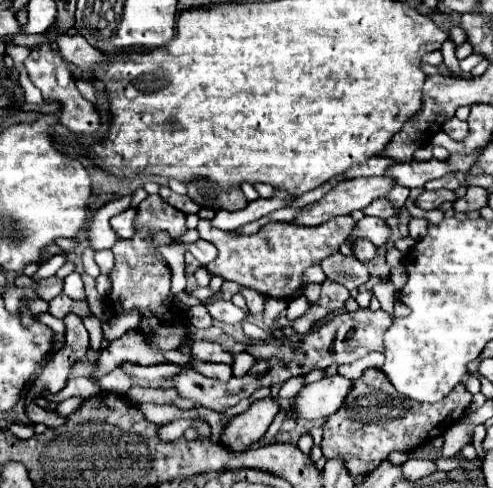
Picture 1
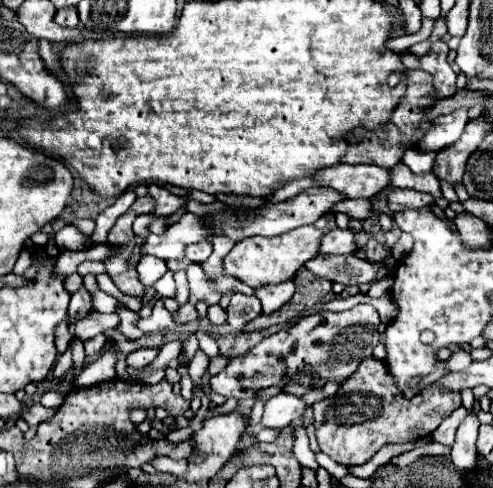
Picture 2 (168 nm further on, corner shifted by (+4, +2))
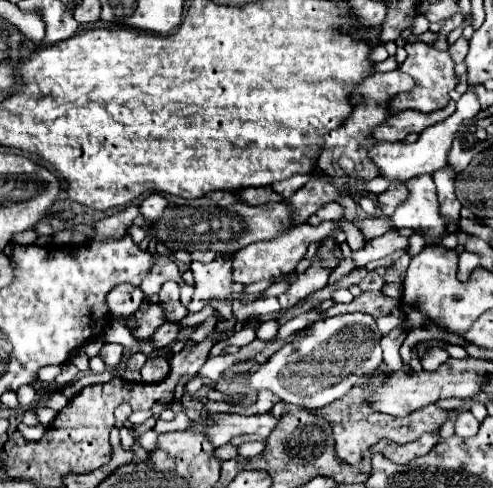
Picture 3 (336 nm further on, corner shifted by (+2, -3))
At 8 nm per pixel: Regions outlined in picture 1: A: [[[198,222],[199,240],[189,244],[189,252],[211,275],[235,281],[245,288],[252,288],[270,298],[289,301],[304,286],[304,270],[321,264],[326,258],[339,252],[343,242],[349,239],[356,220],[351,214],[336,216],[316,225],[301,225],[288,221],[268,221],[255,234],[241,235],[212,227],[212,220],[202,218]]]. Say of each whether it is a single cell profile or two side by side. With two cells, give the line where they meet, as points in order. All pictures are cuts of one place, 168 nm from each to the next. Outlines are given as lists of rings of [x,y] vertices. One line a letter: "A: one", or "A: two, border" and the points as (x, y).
A: two, border (200, 238), (202, 237), (209, 241), (217, 251), (217, 256), (205, 267)

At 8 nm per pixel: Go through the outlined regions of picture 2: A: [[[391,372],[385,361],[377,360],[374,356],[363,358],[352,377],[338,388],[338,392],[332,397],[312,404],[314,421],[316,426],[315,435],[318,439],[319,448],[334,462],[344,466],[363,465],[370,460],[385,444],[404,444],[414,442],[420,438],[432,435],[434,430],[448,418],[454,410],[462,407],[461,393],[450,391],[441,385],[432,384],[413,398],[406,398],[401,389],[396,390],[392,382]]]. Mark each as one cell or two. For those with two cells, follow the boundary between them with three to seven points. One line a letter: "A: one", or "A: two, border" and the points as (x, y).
A: one

